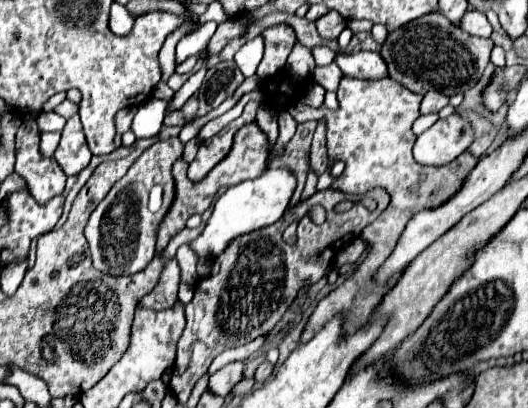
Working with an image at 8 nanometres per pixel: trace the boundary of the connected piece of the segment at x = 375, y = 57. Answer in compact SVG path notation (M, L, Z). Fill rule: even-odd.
M357 51L357 53L337 53L335 63L341 67L343 75L359 79L381 79L387 77L385 61L379 53Z

